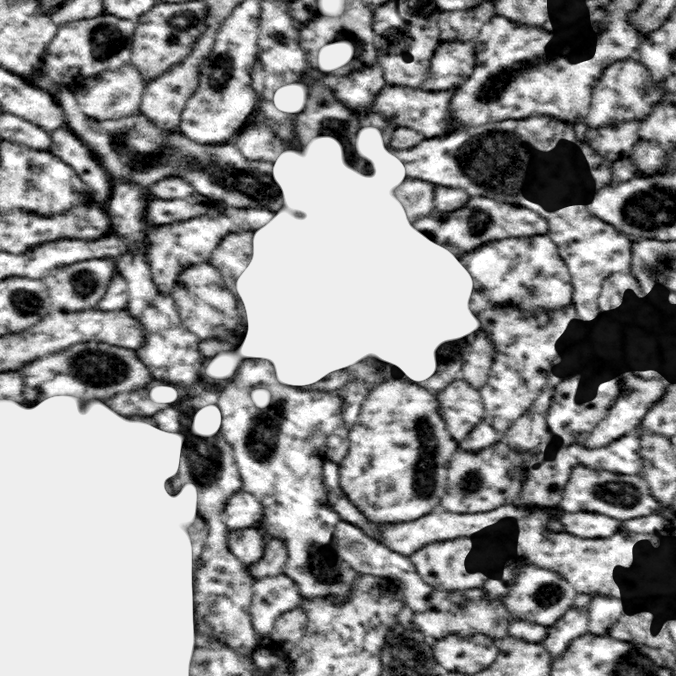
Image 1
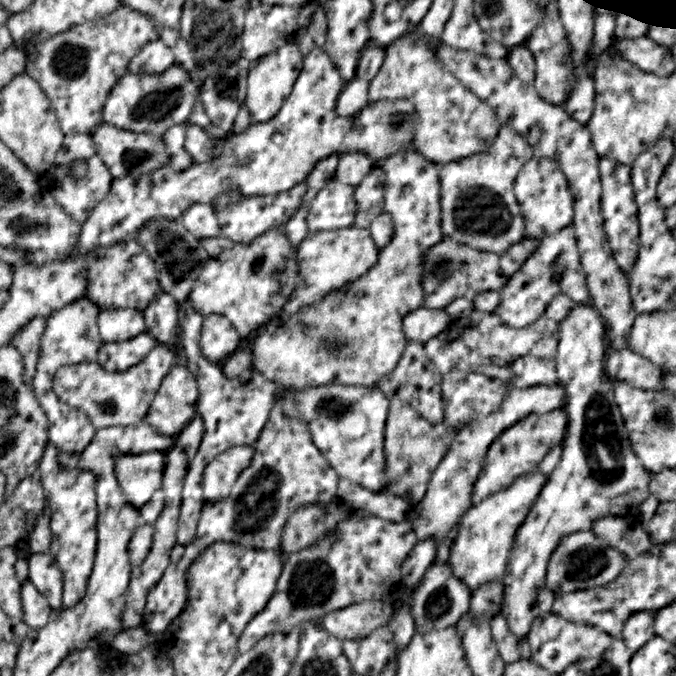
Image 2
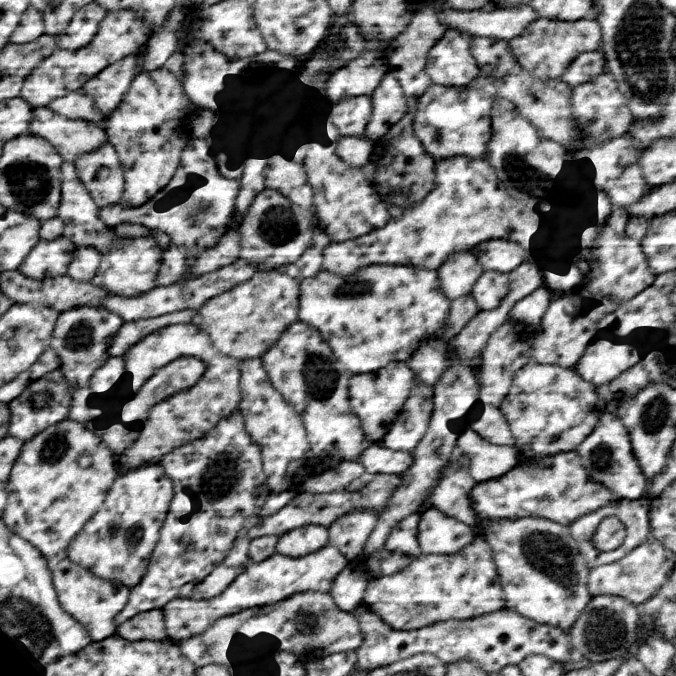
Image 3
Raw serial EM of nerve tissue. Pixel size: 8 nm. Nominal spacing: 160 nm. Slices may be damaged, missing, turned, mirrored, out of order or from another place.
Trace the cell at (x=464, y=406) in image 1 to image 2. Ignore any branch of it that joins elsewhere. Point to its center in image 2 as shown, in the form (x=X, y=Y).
(x=327, y=261)

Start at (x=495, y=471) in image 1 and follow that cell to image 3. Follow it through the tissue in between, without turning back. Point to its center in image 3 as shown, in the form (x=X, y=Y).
(x=491, y=289)

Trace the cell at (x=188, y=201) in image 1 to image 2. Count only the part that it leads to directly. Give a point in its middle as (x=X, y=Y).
(x=440, y=600)

